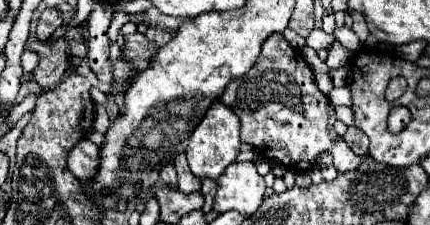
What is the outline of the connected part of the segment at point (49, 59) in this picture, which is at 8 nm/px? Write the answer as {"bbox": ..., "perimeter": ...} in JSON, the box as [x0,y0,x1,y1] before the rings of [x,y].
{"bbox":[25,37,70,89],"perimeter":[[[60,37],[52,47],[47,42],[40,42],[35,38],[29,38],[28,41],[32,41],[34,49],[26,49],[25,44],[25,50],[35,51],[40,56],[40,63],[34,69],[34,81],[40,85],[40,89],[56,87],[70,63],[68,41]]]}

